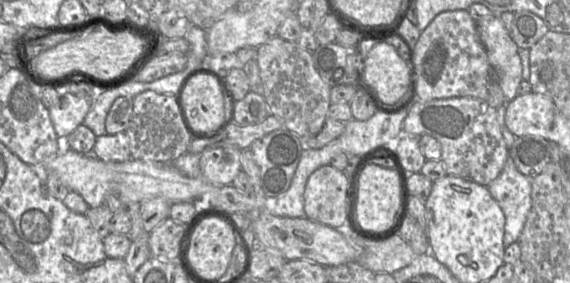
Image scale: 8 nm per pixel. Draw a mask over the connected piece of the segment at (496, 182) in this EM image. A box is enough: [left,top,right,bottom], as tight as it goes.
[487,155,532,244]

